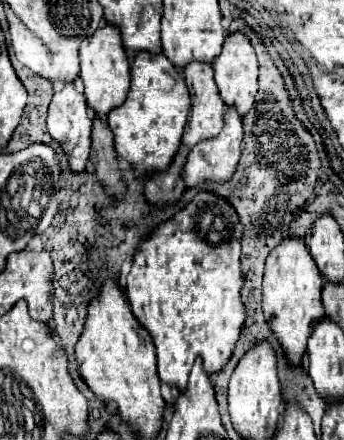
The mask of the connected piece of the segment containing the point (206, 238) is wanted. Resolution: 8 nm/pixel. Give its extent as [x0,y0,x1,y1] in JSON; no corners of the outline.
[126,193,244,391]

